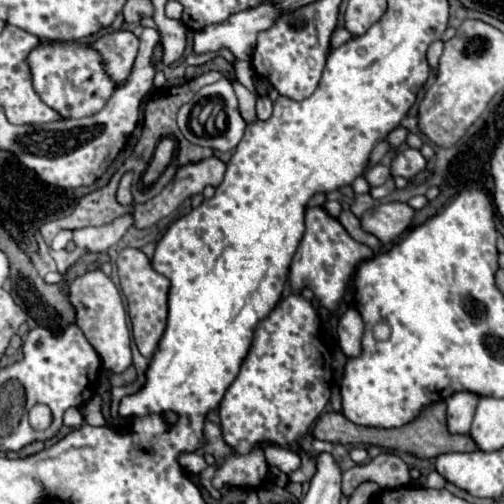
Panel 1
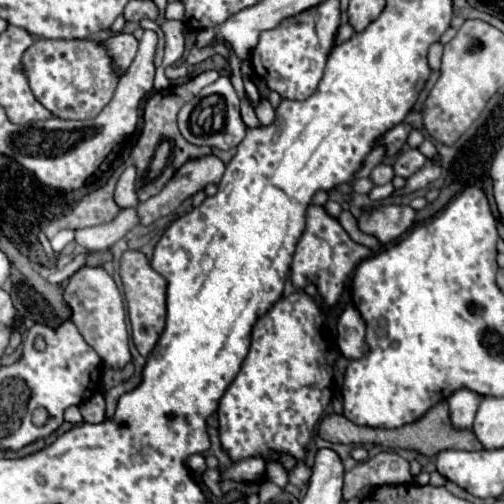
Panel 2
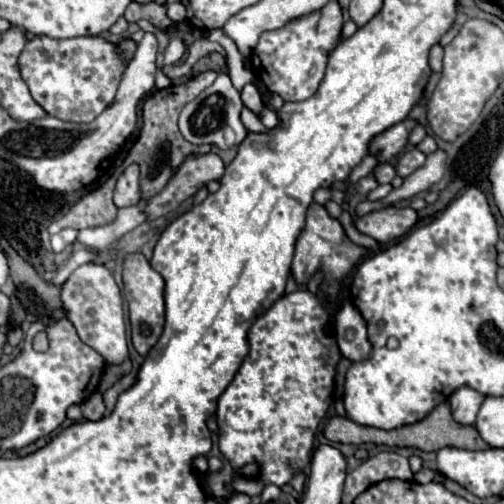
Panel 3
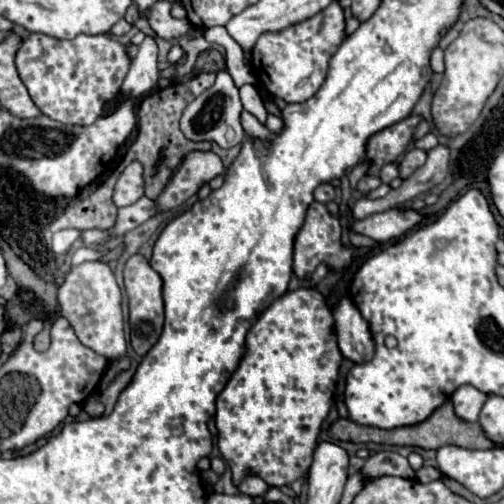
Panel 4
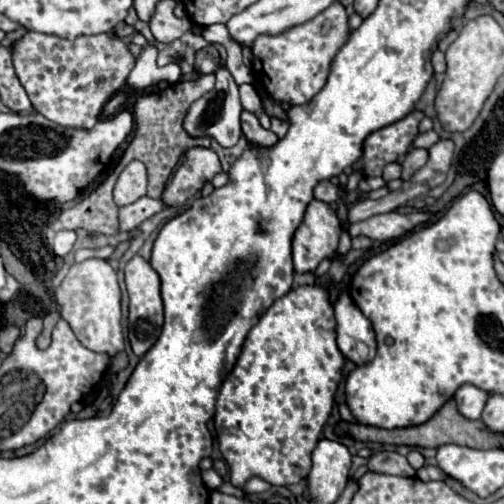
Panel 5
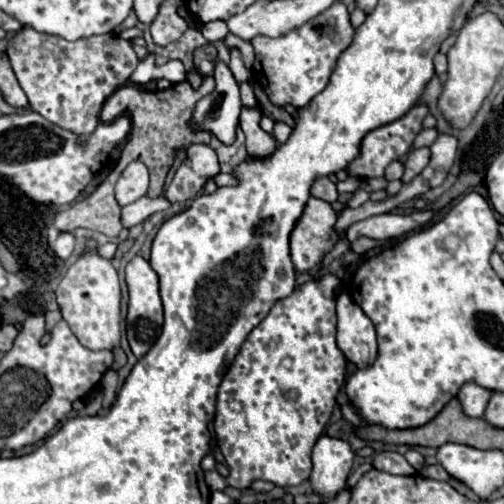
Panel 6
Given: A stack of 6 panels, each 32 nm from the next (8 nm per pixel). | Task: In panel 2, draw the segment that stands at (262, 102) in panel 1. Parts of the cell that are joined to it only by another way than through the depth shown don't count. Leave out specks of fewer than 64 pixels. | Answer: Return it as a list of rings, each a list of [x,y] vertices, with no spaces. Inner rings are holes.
[[[262,100],[262,102],[260,102],[260,106],[256,108],[256,114],[258,114],[258,120],[260,120],[264,126],[274,124],[274,108],[270,106],[268,100]]]

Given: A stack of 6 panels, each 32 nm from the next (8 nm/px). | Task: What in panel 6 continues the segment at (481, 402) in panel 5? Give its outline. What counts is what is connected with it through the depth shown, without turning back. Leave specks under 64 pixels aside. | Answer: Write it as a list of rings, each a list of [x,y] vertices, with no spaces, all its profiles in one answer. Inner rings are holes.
[[[466,382],[460,392],[458,392],[458,400],[462,402],[462,408],[468,416],[484,416],[484,410],[488,406],[488,400],[492,396],[492,390],[478,386],[476,382]]]

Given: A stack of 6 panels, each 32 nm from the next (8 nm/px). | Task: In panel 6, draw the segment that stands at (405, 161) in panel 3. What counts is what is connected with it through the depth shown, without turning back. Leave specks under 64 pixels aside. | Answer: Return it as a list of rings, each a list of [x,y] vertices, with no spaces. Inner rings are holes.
[[[430,148],[412,150],[412,152],[408,154],[408,158],[406,158],[406,162],[404,162],[406,172],[404,172],[404,176],[402,176],[402,182],[404,182],[404,184],[412,182],[412,180],[426,168],[428,162],[430,162]]]

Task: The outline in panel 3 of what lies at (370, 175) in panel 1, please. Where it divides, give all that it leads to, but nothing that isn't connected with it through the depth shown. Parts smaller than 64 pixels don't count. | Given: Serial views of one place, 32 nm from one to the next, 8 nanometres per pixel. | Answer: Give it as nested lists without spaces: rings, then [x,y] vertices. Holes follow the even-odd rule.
[[[380,164],[380,166],[376,168],[374,176],[376,176],[376,180],[378,180],[380,184],[388,184],[388,182],[392,182],[392,178],[396,178],[396,168],[394,168],[392,164]]]

